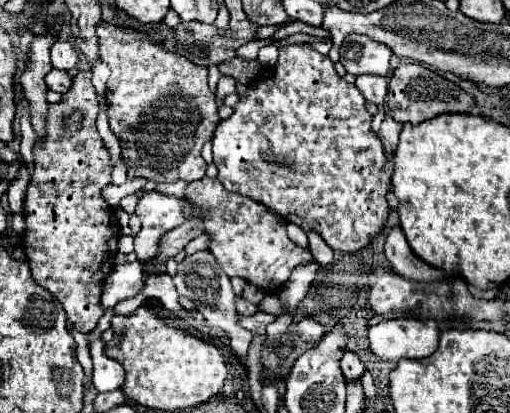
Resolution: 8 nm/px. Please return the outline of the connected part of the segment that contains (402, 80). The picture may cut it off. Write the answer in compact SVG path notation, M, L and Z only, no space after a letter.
M401 63L393 77L389 79L389 93L387 93L387 113L397 123L411 123L419 125L431 117L437 117L441 113L471 113L471 107L475 105L475 97L459 89L455 83L447 81L445 77L437 75L435 71L427 69L419 63Z

